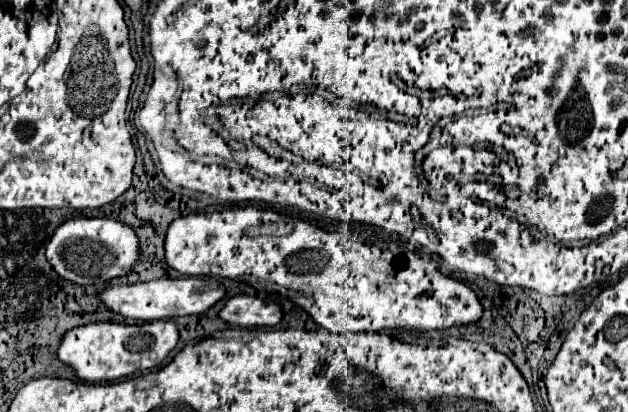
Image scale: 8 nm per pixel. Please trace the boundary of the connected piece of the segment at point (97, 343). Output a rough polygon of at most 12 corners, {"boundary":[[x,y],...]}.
{"boundary":[[173,321],[67,331],[57,355],[87,383],[159,367]]}

